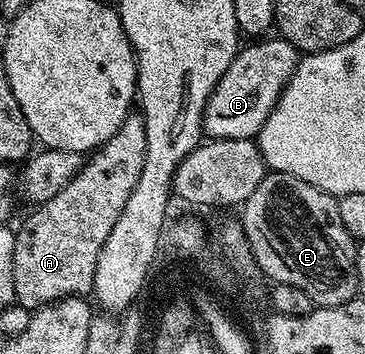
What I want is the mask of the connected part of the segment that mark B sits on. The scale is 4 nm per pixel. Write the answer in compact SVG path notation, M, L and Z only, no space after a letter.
M263 37L244 46L225 69L203 111L203 134L211 139L255 139L291 80L301 55L289 40Z

